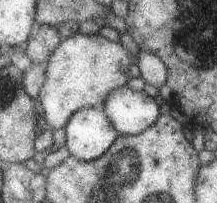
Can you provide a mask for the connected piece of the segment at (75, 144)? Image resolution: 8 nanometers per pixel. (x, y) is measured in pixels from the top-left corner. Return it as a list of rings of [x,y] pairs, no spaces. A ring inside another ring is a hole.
[[[88,107],[72,116],[67,131],[67,148],[80,160],[100,159],[121,136],[104,109]]]

